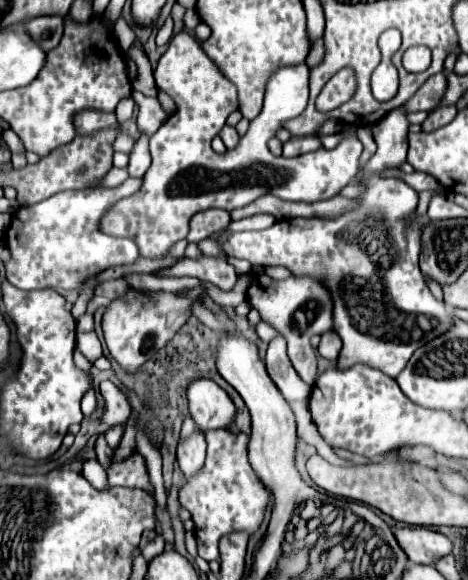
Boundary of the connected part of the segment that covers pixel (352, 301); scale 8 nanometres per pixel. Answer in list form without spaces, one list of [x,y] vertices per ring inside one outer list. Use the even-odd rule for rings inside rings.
[[[394,109],[390,111],[384,119],[380,119],[374,127],[372,127],[372,133],[374,133],[374,141],[378,145],[376,153],[370,157],[370,161],[366,163],[366,167],[362,169],[362,179],[360,179],[360,185],[364,185],[364,193],[358,195],[354,201],[356,205],[360,205],[360,209],[352,209],[352,213],[342,213],[342,217],[334,217],[334,219],[320,219],[320,217],[294,217],[294,219],[282,219],[282,221],[276,221],[272,227],[268,229],[262,229],[262,231],[244,231],[244,233],[232,233],[232,237],[224,243],[224,253],[226,255],[232,255],[232,257],[238,257],[238,259],[246,259],[250,261],[252,265],[282,265],[286,267],[292,275],[304,275],[308,273],[308,277],[320,277],[320,281],[324,279],[328,285],[328,289],[332,289],[332,301],[334,301],[334,331],[340,335],[342,339],[342,351],[340,351],[340,357],[338,357],[338,369],[348,369],[352,365],[358,365],[358,363],[364,363],[372,369],[378,369],[382,373],[386,373],[388,377],[396,377],[408,363],[408,359],[412,357],[412,353],[426,341],[432,341],[434,337],[442,335],[444,331],[450,329],[452,325],[452,311],[444,305],[444,303],[438,303],[434,299],[434,295],[430,293],[422,273],[420,273],[420,267],[418,267],[418,255],[420,255],[420,229],[424,229],[424,221],[418,221],[416,225],[412,225],[412,229],[408,229],[408,225],[404,225],[404,217],[410,217],[412,213],[416,213],[416,205],[418,205],[418,193],[408,185],[404,183],[402,179],[398,177],[384,177],[382,171],[390,168],[397,168],[401,164],[406,162],[408,152],[408,121],[406,121],[406,111],[404,109]],[[378,285],[382,285],[382,293],[384,295],[378,295]]]

